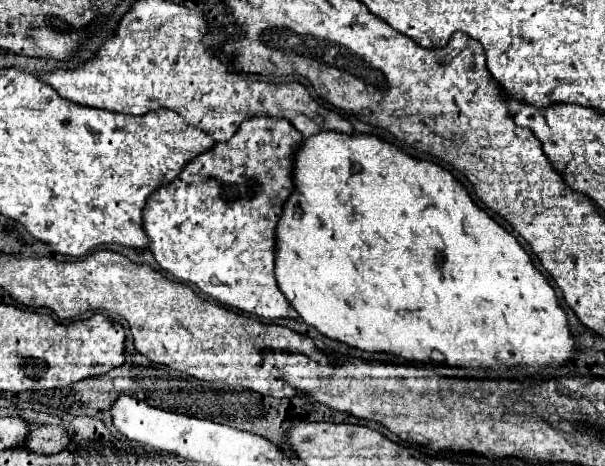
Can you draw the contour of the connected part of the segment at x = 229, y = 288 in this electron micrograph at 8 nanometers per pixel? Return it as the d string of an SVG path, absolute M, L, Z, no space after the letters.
M252 116L228 142L216 142L210 150L192 158L174 180L156 188L144 206L144 232L160 268L182 282L196 284L220 304L268 320L298 318L274 278L274 228L282 204L292 192L292 156L300 142L302 134L286 118Z

